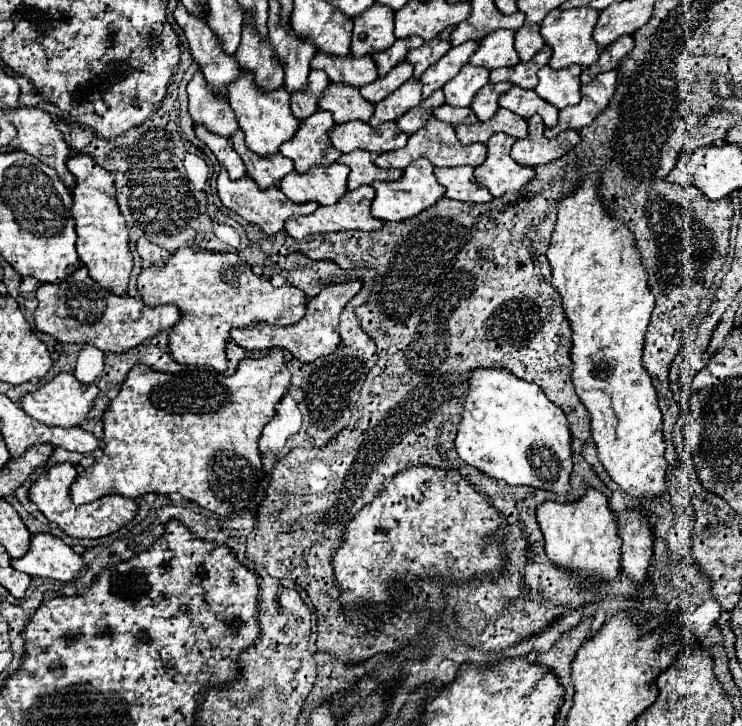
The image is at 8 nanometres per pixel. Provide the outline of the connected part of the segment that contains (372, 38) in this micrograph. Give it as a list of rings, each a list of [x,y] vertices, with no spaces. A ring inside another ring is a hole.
[[[376,1],[368,13],[360,13],[360,17],[356,17],[350,51],[356,57],[374,55],[388,49],[394,41],[394,11]]]

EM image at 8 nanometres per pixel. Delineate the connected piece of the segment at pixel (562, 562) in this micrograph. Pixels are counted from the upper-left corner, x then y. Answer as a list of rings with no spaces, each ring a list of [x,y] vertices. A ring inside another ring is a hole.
[[[588,487],[586,493],[572,503],[544,501],[536,507],[536,519],[544,533],[550,561],[564,569],[578,571],[580,579],[610,581],[618,575],[620,537],[616,537],[616,513],[608,507],[608,499],[602,491]]]

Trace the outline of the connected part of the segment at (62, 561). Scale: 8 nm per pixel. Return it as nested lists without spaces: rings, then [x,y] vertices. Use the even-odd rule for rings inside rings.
[[[36,533],[26,555],[12,559],[12,567],[16,571],[28,573],[30,577],[48,577],[56,581],[72,581],[82,565],[82,557],[60,537],[50,533]]]

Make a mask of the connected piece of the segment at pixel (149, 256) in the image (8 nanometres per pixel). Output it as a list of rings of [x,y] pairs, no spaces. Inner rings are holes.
[[[140,237],[138,239],[136,251],[138,251],[138,255],[142,257],[142,261],[146,265],[156,265],[156,267],[162,267],[164,265],[164,251],[158,245],[150,243],[146,237]]]

